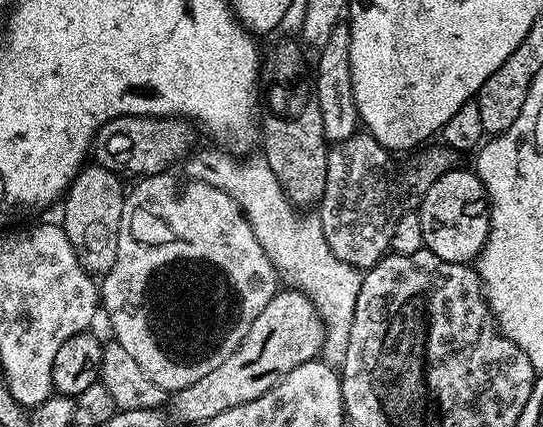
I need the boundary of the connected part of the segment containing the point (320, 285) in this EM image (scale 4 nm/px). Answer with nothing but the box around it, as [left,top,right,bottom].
[184,150,362,365]

